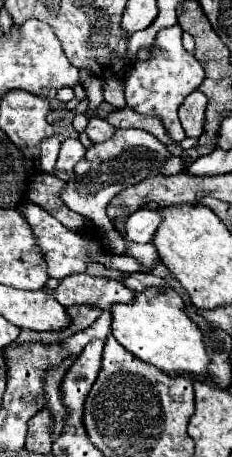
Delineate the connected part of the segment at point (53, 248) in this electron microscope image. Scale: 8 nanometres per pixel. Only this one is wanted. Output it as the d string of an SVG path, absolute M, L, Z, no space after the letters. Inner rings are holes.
M23 200L17 210L25 216L27 224L31 226L33 230L33 236L35 236L35 242L37 242L37 248L39 252L43 254L45 262L47 262L47 276L49 278L65 278L69 274L75 274L75 272L85 272L88 262L100 262L111 270L121 270L121 272L135 272L135 270L143 270L143 266L133 258L133 256L115 255L108 253L101 248L99 242L89 242L85 236L81 236L79 232L73 232L73 230L67 230L59 220L55 220L51 214L47 214L43 208L39 208L37 204L29 202L29 200Z

